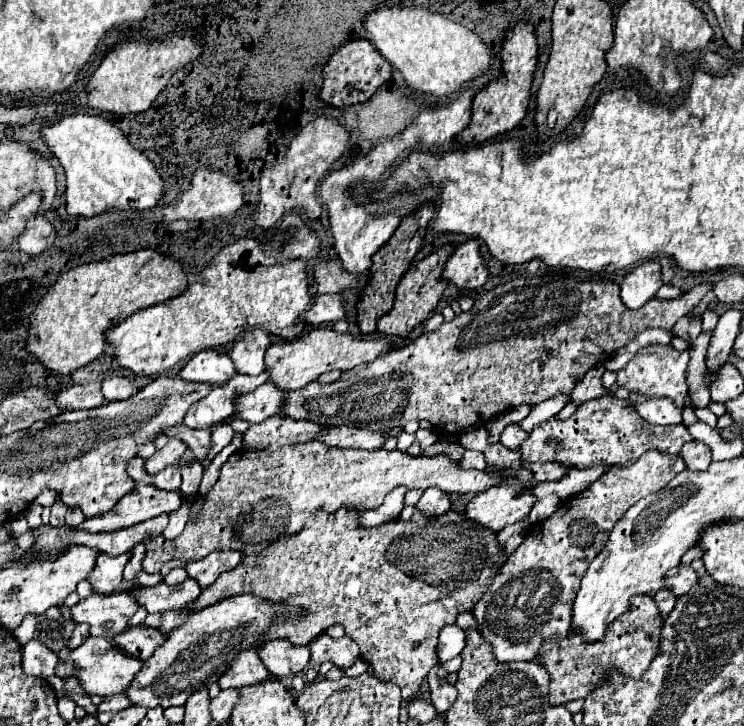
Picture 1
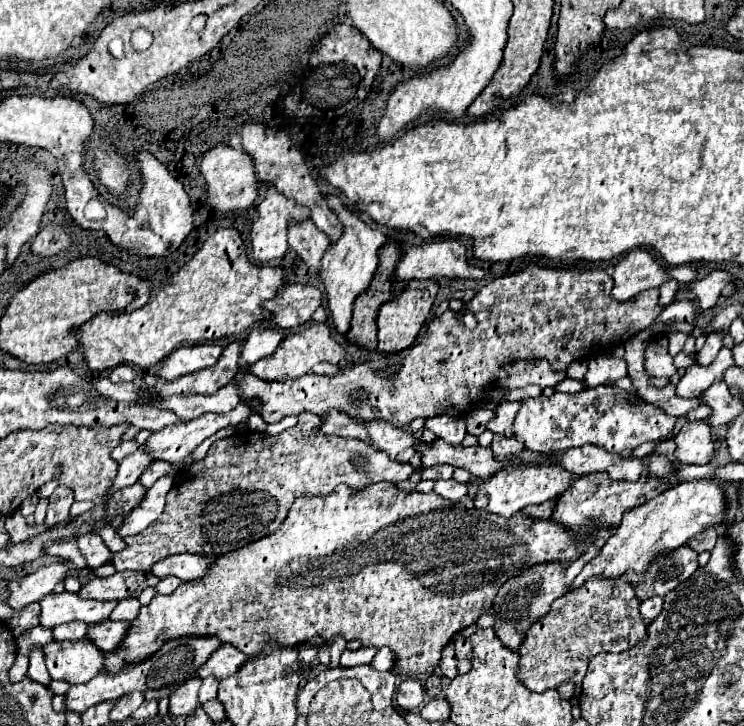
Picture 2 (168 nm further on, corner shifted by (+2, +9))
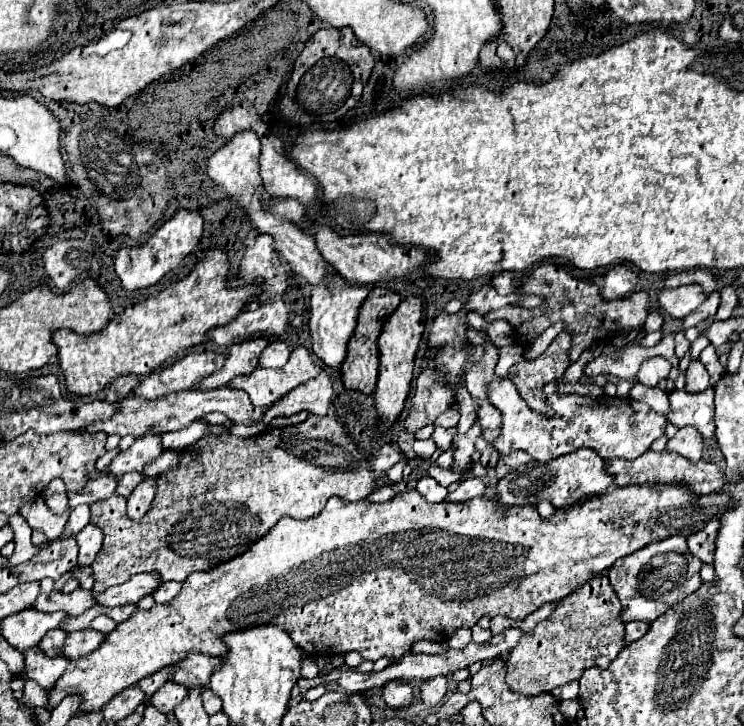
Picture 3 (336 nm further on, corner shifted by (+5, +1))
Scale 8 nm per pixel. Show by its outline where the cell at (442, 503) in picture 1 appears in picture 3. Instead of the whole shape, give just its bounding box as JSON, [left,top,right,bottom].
[447,476,485,502]

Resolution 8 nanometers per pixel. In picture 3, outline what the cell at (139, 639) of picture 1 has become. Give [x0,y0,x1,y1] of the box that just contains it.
[63,628,105,660]

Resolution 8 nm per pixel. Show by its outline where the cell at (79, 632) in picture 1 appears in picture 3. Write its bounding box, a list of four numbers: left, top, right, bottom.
[39,628,67,656]

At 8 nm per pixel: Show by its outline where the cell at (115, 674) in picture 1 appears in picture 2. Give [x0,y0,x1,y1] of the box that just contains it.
[42,638,106,684]

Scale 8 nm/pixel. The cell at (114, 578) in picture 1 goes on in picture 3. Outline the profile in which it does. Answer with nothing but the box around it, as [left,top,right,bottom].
[75,524,103,566]

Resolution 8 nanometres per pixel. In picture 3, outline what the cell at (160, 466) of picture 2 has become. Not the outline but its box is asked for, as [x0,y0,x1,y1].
[117,474,145,498]

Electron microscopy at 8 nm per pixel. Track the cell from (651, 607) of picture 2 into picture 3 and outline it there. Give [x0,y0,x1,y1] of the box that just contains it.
[625,620,649,642]

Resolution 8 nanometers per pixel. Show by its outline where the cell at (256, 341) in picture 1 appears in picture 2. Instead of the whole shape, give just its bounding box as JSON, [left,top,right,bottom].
[240,326,284,364]

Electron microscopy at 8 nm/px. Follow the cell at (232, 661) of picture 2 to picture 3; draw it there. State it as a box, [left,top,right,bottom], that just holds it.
[173,654,221,688]

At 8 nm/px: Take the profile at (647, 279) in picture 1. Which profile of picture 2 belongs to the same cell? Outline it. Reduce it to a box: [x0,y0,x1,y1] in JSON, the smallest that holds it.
[612,248,672,302]

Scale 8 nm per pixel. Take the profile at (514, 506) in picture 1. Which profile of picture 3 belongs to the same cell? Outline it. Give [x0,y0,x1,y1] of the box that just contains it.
[497,450,613,512]

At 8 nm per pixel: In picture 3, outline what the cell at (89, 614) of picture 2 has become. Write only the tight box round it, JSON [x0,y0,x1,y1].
[1,608,67,652]

